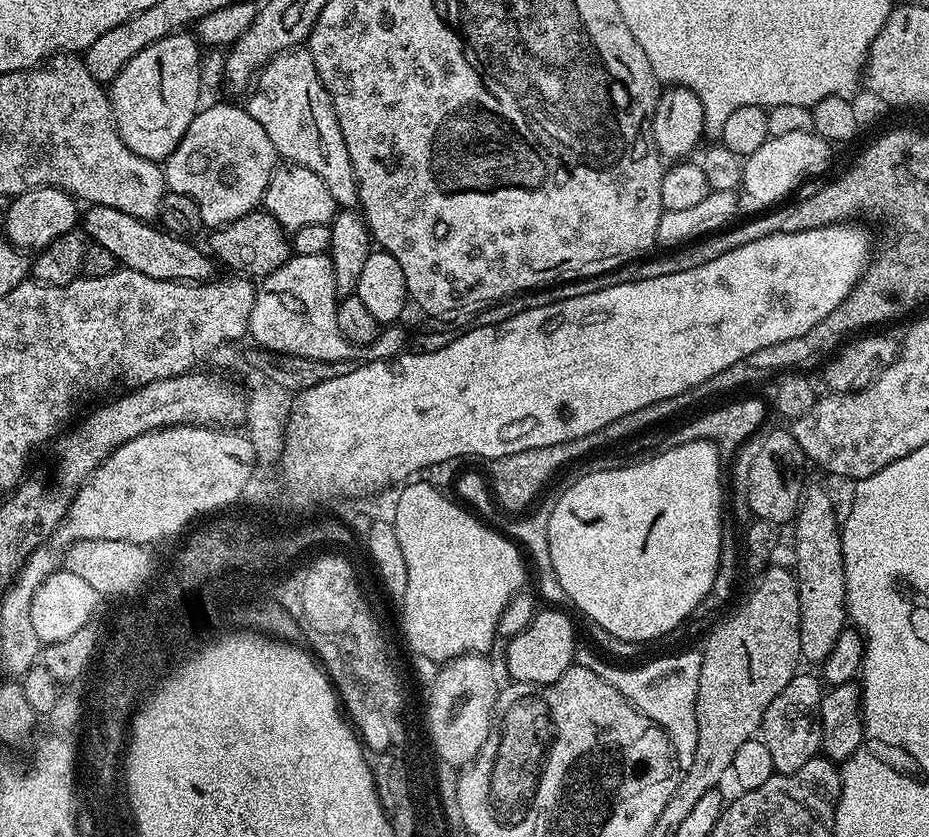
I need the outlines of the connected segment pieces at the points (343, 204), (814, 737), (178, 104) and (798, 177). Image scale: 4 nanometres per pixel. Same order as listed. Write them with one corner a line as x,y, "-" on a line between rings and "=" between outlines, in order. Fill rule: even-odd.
292,49
274,57
260,70
255,88
246,107
251,117
269,135
277,155
289,163
312,170
325,183
330,196
341,209
355,209
359,200
350,154
338,126
332,99
318,78
317,68
307,49
=
798,674
770,702
764,720
760,723
759,739
763,740
770,759
774,761
777,773
785,776
794,770
802,770
820,752
820,698
822,684
812,676
=
181,30
146,46
142,54
134,54
107,89
112,103
112,120
122,142
134,154
147,160
163,162
182,142
186,126
201,107
201,45
195,35
-
188,35
188,36
187,36
=
811,130
769,136
766,142
762,142
762,146
758,146
758,150
754,150
754,154
745,159
742,192
756,204
779,205
789,199
787,196
795,188
802,187
807,180
812,180
827,170
828,151
830,151
828,141

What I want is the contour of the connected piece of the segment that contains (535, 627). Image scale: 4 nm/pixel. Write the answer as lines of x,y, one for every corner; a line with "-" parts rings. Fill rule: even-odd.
548,606
545,612
544,609
537,611
536,616
530,622
530,626
526,626
526,630
522,630
522,634
518,634
514,639
507,641
506,648
508,648
508,653
504,656
504,664
508,667
509,674
512,675
511,679
517,684
549,684
550,682
558,682
558,678
562,678
562,674
566,674
566,670
573,667
578,647
578,641
576,641
576,628
572,625
572,620
566,613
555,612
555,610
550,607
552,606

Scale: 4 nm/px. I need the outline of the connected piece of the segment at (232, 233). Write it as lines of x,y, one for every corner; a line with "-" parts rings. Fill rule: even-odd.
257,210
215,229
206,243
209,253
229,268
229,273
244,278
263,278
282,267
290,255
290,236
269,212

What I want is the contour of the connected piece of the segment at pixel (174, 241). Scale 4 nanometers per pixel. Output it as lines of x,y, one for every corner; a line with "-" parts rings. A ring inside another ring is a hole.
94,204
87,211
88,213
85,216
83,213
82,216
82,228
84,224
84,232
89,236
87,239
110,250
113,258
123,267
138,274
146,274
146,278
159,280
207,282
213,279
213,257
203,247
195,248
188,241
191,239
173,234
155,223
134,218
122,210
114,210
110,206

